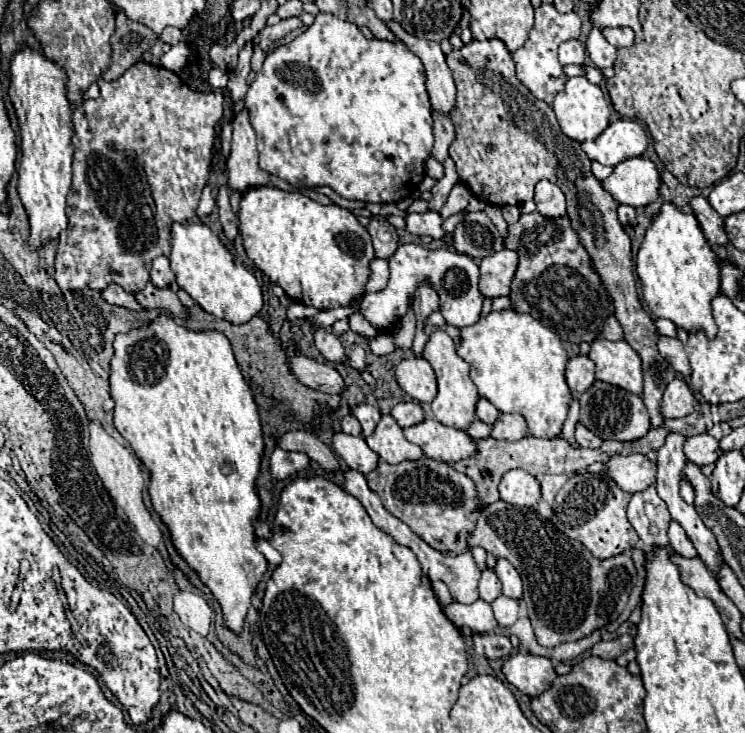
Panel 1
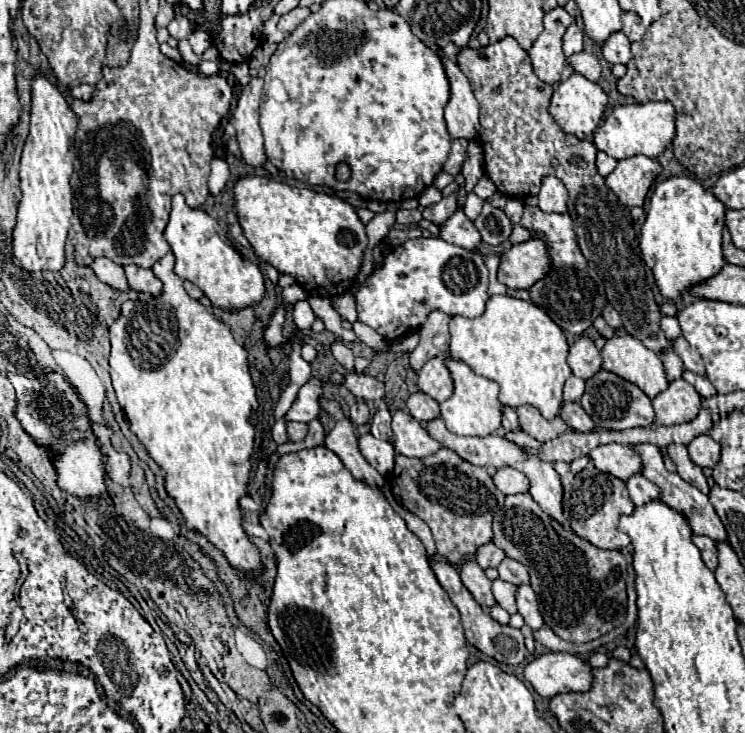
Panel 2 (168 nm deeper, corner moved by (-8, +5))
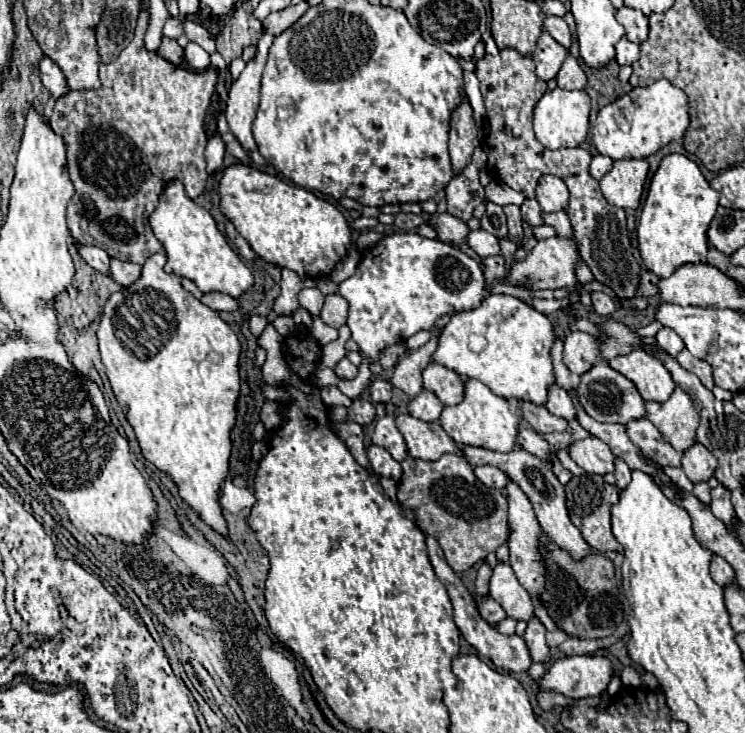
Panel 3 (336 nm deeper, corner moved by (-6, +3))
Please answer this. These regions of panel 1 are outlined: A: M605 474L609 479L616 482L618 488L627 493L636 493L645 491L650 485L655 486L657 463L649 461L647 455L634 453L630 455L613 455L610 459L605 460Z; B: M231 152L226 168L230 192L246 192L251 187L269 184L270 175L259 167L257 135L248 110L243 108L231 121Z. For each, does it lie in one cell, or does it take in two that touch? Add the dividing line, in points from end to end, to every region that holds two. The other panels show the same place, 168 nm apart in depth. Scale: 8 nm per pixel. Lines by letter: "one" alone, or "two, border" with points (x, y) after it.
A: one
B: one

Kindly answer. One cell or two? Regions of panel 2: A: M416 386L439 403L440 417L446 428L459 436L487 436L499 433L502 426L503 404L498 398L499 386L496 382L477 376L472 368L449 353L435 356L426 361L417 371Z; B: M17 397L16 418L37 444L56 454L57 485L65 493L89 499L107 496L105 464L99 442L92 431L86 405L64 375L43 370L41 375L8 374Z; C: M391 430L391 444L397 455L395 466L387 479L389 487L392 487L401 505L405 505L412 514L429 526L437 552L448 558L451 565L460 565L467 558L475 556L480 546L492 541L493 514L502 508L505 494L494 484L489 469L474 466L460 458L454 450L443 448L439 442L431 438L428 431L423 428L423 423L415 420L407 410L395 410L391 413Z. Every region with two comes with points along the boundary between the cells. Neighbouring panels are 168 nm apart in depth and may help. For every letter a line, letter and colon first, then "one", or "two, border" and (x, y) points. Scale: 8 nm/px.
A: two, border (442, 356), (444, 365), (452, 380), (453, 389), (448, 397), (438, 402)
B: one
C: two, border (442, 447), (423, 457), (407, 457), (399, 453), (397, 454)

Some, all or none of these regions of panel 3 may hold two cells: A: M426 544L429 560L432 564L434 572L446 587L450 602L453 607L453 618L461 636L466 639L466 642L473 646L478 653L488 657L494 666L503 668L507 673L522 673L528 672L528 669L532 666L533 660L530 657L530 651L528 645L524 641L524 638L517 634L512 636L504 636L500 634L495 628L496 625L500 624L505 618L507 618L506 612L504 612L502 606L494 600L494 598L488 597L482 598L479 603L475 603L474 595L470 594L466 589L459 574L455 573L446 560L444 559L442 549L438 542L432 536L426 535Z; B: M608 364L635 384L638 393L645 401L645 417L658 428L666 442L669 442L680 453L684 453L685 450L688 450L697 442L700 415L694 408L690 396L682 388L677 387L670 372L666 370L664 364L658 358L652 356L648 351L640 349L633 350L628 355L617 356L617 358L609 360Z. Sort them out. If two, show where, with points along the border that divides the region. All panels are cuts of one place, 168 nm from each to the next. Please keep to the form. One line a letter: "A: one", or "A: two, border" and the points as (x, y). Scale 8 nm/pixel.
A: two, border (478, 604), (478, 612), (494, 627)
B: two, border (676, 386), (664, 401), (645, 401)

